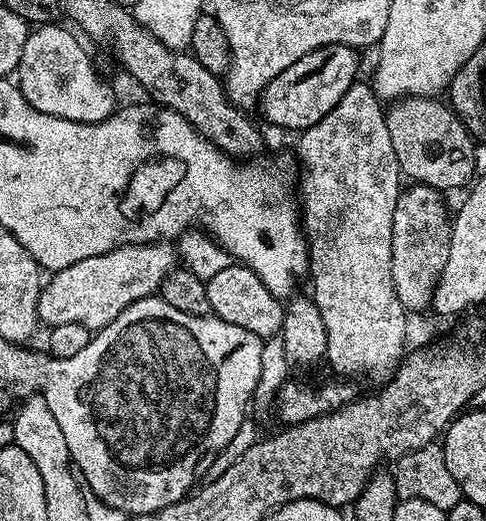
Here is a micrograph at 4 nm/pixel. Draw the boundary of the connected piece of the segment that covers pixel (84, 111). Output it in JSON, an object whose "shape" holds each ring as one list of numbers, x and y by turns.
{"shape":[[37,25,28,35,18,71,22,96,26,96,26,100,38,108,38,112,46,112,50,116,75,122,106,120,118,109,111,84,103,82,96,75,92,58,84,51,85,43,71,29,63,30,56,25]]}

